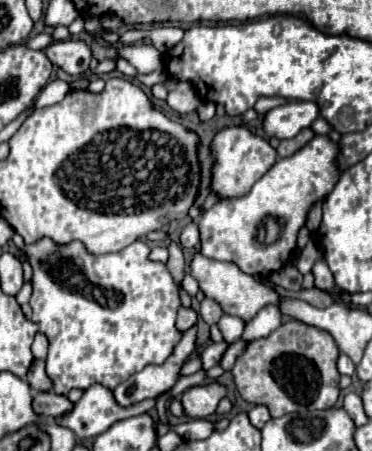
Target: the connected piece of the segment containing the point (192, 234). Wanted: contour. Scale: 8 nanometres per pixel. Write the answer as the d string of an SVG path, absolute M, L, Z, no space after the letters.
M194 220L184 226L184 230L180 234L180 244L182 244L182 248L198 248L200 234L198 234L198 224Z

